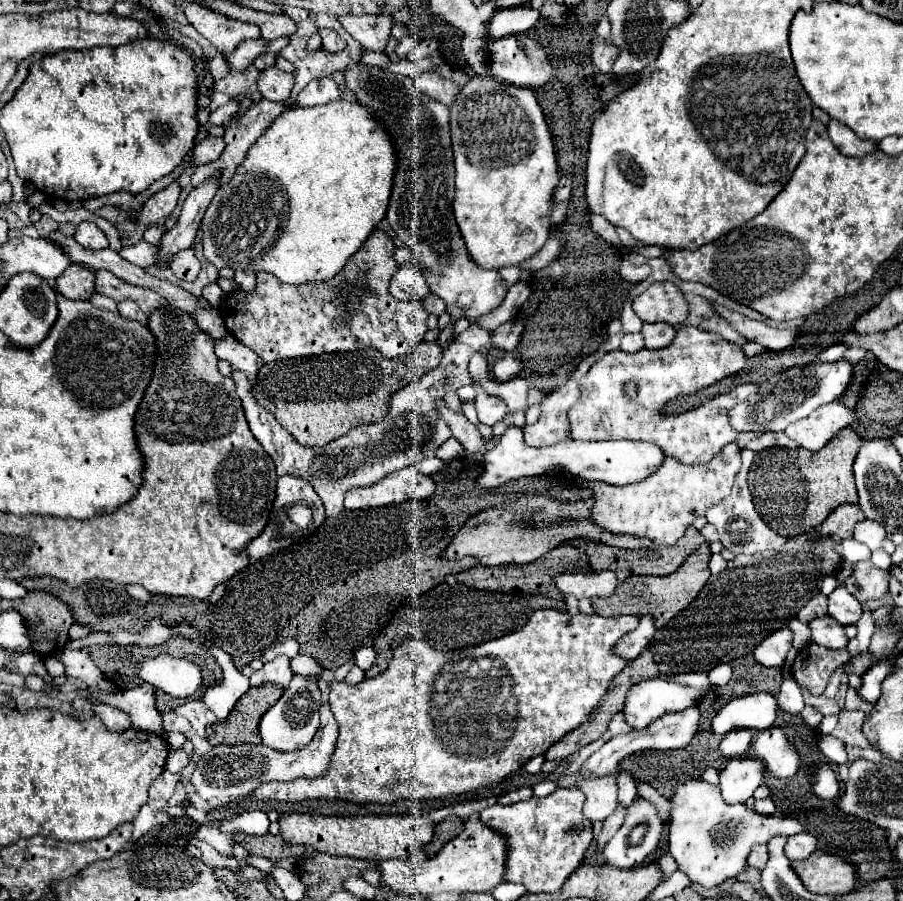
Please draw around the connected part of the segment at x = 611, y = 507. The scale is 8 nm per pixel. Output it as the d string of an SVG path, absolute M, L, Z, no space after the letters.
M729 443L719 455L713 457L709 465L689 467L675 457L665 457L655 473L639 483L631 483L625 487L615 487L609 483L587 483L587 479L567 479L567 475L553 477L571 483L577 489L591 491L591 523L613 533L630 534L651 539L653 543L673 545L679 537L683 537L685 529L691 527L697 517L703 517L709 507L721 503L731 493L739 469L741 449L737 447L737 443Z

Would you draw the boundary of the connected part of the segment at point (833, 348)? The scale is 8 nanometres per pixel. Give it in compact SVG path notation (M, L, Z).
M830 345L819 353L818 358L823 361L836 360L837 358L840 358L846 350L846 345Z

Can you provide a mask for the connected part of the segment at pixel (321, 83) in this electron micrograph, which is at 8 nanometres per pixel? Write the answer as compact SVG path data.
M321 77L311 81L299 95L297 95L297 107L315 107L315 105L323 105L329 101L339 99L339 87L335 85L333 79L329 77Z

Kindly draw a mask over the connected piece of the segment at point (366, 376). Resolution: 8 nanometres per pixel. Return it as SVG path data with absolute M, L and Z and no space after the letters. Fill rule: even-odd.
M437 341L421 343L413 355L383 359L375 349L331 353L317 357L283 359L263 363L251 387L255 401L271 411L297 443L307 447L327 445L363 423L379 423L387 415L389 399L395 391L411 385L441 361Z

